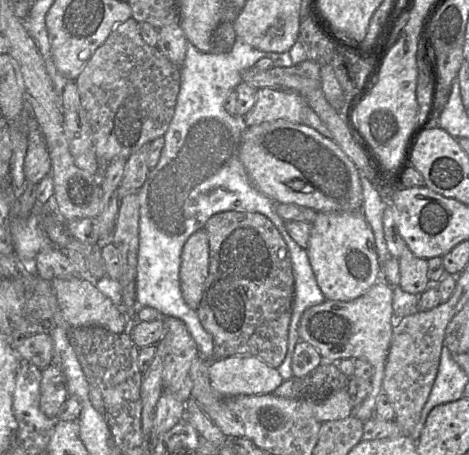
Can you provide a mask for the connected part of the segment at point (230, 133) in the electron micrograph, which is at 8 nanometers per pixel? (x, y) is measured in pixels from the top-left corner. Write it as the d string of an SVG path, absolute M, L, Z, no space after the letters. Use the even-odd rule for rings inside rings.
M236 38L232 49L226 53L204 53L192 43L187 43L186 55L180 69L181 84L175 112L164 134L165 144L157 165L150 169L147 179L137 192L140 202L139 247L136 277L136 295L138 306L150 306L158 310L161 316L173 316L181 319L187 326L189 333L197 344L200 356L214 360L214 343L212 336L204 329L197 314L185 302L180 284L181 253L188 238L204 228L208 219L219 212L239 211L260 213L266 216L278 229L286 242L294 276L294 298L292 315L288 328L288 348L282 363L277 370L284 380L293 378L291 359L296 343L300 340L298 324L305 309L325 301L314 272L309 262L307 250L300 247L285 229L285 221L277 214L275 202L257 190L251 183L249 176L241 163L238 152L242 132L245 128L237 115L229 114L225 107L225 100L232 90L242 81L241 73L254 67L261 58L269 58L275 67L291 67L293 62L290 52L276 53L260 51L240 38Z

